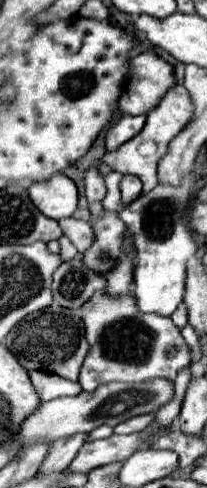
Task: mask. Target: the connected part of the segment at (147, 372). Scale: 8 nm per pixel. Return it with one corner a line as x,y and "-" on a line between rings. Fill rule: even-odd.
95,294
85,306
83,306
83,322
87,330
87,342
91,346
89,356
85,358
85,364
81,366
79,384
85,392
93,392
99,384
107,382
141,382
151,378
167,378
173,380
179,368
185,368
191,364
191,350
187,342
183,340
179,328
171,322
167,316
145,316
137,312
137,306
133,304
133,296
125,296
125,300
109,300
105,294

